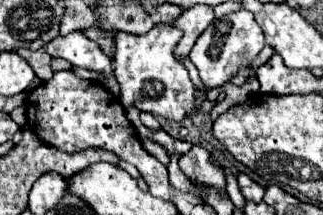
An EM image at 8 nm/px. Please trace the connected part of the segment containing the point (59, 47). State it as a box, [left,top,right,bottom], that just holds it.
[45,33,119,97]

